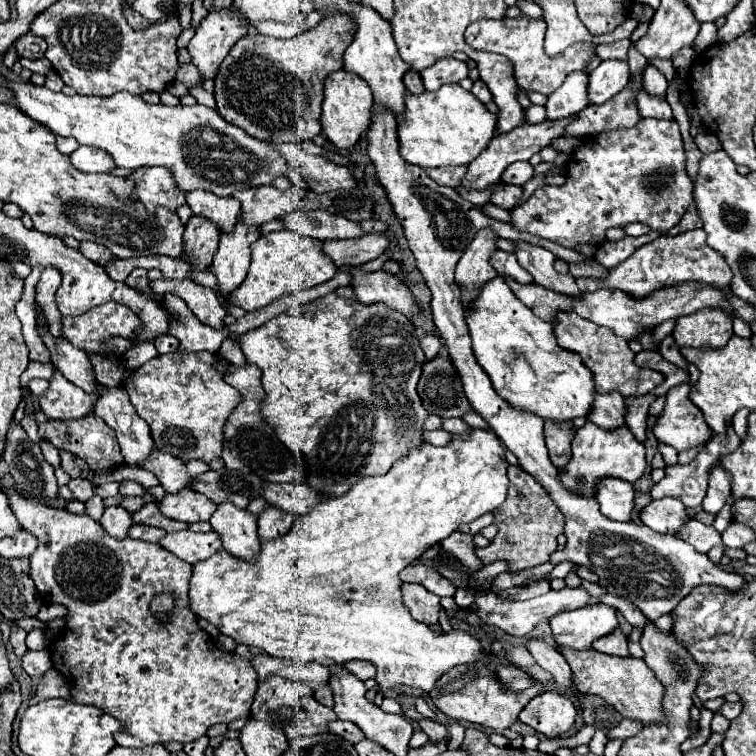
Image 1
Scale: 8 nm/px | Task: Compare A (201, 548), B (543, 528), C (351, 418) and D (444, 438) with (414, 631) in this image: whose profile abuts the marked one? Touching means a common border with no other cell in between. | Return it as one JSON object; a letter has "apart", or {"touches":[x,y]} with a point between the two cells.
{"A":{"touches":[208,556]},"B":{"touches":[507,488]},"C":{"touches":[376,475]},"D":{"touches":[440,445]}}

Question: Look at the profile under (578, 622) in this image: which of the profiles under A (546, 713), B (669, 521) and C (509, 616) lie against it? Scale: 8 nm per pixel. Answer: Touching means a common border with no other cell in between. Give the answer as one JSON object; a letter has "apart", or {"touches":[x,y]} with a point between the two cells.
{"A":"apart","B":"apart","C":{"touches":[569,610]}}

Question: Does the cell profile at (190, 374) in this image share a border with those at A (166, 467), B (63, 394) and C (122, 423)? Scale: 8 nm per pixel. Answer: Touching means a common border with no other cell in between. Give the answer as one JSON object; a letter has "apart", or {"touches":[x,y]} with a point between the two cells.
{"A":{"touches":[179,457]},"B":"apart","C":{"touches":[139,415]}}

